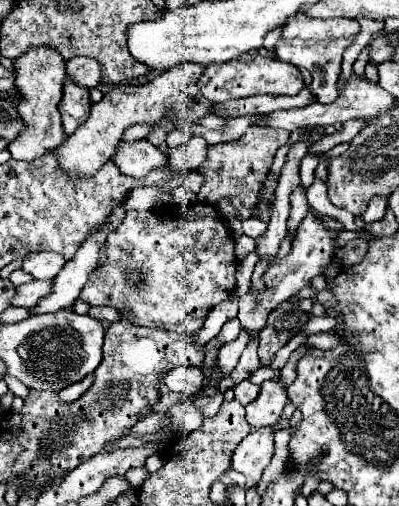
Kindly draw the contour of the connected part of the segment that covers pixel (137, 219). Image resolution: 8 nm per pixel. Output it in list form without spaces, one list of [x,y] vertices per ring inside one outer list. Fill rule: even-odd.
[[[182,203],[150,211],[128,211],[122,225],[108,237],[106,261],[90,273],[78,299],[86,301],[90,307],[110,305],[132,325],[198,333],[204,327],[210,309],[226,301],[228,295],[232,297],[236,289],[236,265],[238,259],[234,255],[232,235],[214,205]]]

